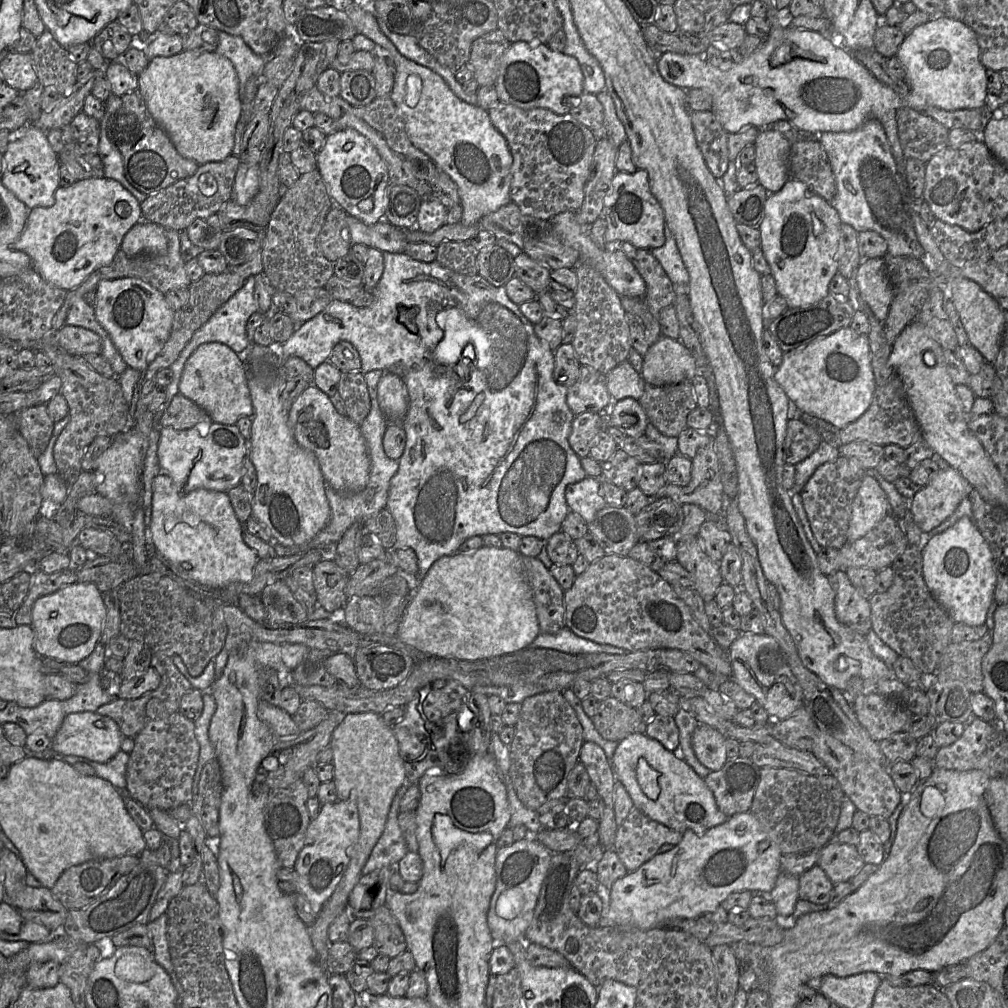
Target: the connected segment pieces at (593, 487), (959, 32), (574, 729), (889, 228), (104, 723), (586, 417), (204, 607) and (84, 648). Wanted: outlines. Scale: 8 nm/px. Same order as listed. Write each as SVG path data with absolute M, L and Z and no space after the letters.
M589 476L567 485L565 499L570 511L578 514L586 523L593 521L597 512L607 505L600 494L600 480Z
M942 16L916 26L905 36L896 57L905 69L908 86L900 107L922 112L929 106L954 111L985 105L986 68L980 61L976 34L963 21Z
M541 692L527 697L520 705L515 735L509 746L510 776L519 800L537 811L550 800L566 799L568 776L584 743L583 727L563 692Z
M876 119L867 120L861 127L849 132L823 132L816 139L825 149L836 181L836 193L829 202L838 212L841 223L860 231L875 231L887 244L887 254L891 256L921 259L924 249L921 246L913 222L914 198L909 194L906 179L898 172L891 153L885 131Z
M77 712L64 718L52 739L50 748L55 751L57 756L75 755L95 762L106 763L121 750L124 737L125 735L112 718L100 715L97 712Z
M585 412L576 415L568 439L573 451L580 458L589 456L590 448L602 429L603 420L599 413Z
M318 547L292 556L259 559L250 582L234 582L220 588L207 587L175 575L169 577L149 573L135 576L114 589L120 611L120 634L129 640L143 641L151 650L152 656L179 655L189 673L199 676L224 647L228 628L223 606L238 606L240 594L259 596L266 585L283 580L296 568L313 567L322 560L333 561L334 548Z
M76 582L38 598L33 606L31 624L37 654L67 664L77 664L86 659L100 639L105 616L102 592L93 583Z

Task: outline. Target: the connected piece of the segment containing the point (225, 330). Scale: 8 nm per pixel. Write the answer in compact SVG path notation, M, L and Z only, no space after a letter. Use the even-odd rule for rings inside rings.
M249 277L243 287L236 292L210 319L202 326L192 337L190 342L181 352L178 359L172 364L170 369L173 373L173 379L171 384L165 389L166 402L164 404L164 411L170 405L172 399L179 394L179 384L184 371L184 366L189 357L195 352L195 350L202 344L219 342L230 347L245 363L245 351L251 345L251 342L247 338L246 324L249 317L258 312L257 305L254 300L254 288L256 284L256 277Z

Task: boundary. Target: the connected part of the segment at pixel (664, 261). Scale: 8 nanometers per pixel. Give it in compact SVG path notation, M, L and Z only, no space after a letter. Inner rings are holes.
M665 223L665 243L661 247L649 249L660 262L675 287L688 287L689 274L683 262L676 240Z

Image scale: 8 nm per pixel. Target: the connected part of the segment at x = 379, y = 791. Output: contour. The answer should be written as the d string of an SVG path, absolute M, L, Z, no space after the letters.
M380 713L346 714L343 721L333 731L329 744L333 751L333 781L338 800L351 800L356 803L360 818L360 833L351 849L350 861L343 878L317 915L314 924L309 927L312 944L324 968L330 944L329 926L346 909L349 895L360 880L362 869L385 829L393 798L406 782L404 762L392 728L384 722Z

